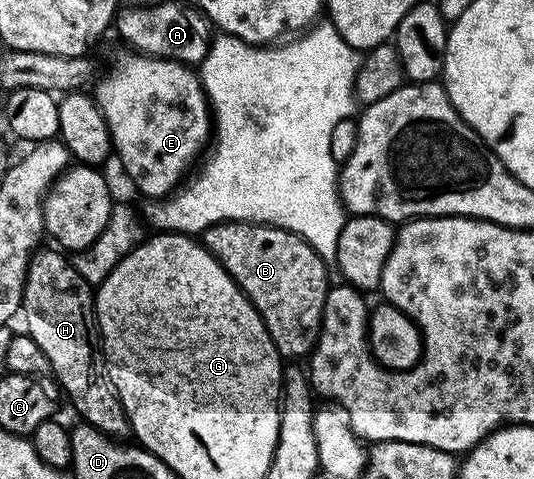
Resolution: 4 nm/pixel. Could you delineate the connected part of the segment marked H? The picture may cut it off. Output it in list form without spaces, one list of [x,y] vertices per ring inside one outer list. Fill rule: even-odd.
[[[39,247],[30,260],[28,274],[24,282],[21,315],[26,315],[24,332],[30,336],[50,363],[53,378],[58,379],[57,387],[66,391],[70,404],[79,412],[81,423],[90,424],[106,436],[126,438],[131,435],[130,420],[126,417],[120,398],[114,395],[114,387],[110,385],[107,365],[104,363],[102,342],[98,331],[98,318],[94,310],[96,292],[73,268],[71,257],[57,247]]]

